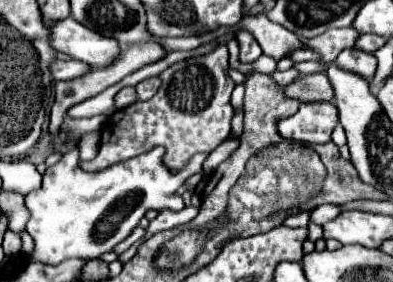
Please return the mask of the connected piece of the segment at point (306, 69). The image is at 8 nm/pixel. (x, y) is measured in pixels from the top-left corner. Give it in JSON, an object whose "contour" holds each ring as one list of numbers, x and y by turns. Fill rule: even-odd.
{"contour":[[318,61,297,62,293,66,295,70,301,72,301,76,297,80,293,80,291,84,283,86,283,94,285,98,295,98,301,104,309,104,309,102,333,102,333,86,329,82,329,78,319,72,325,70,327,66,323,66]]}

